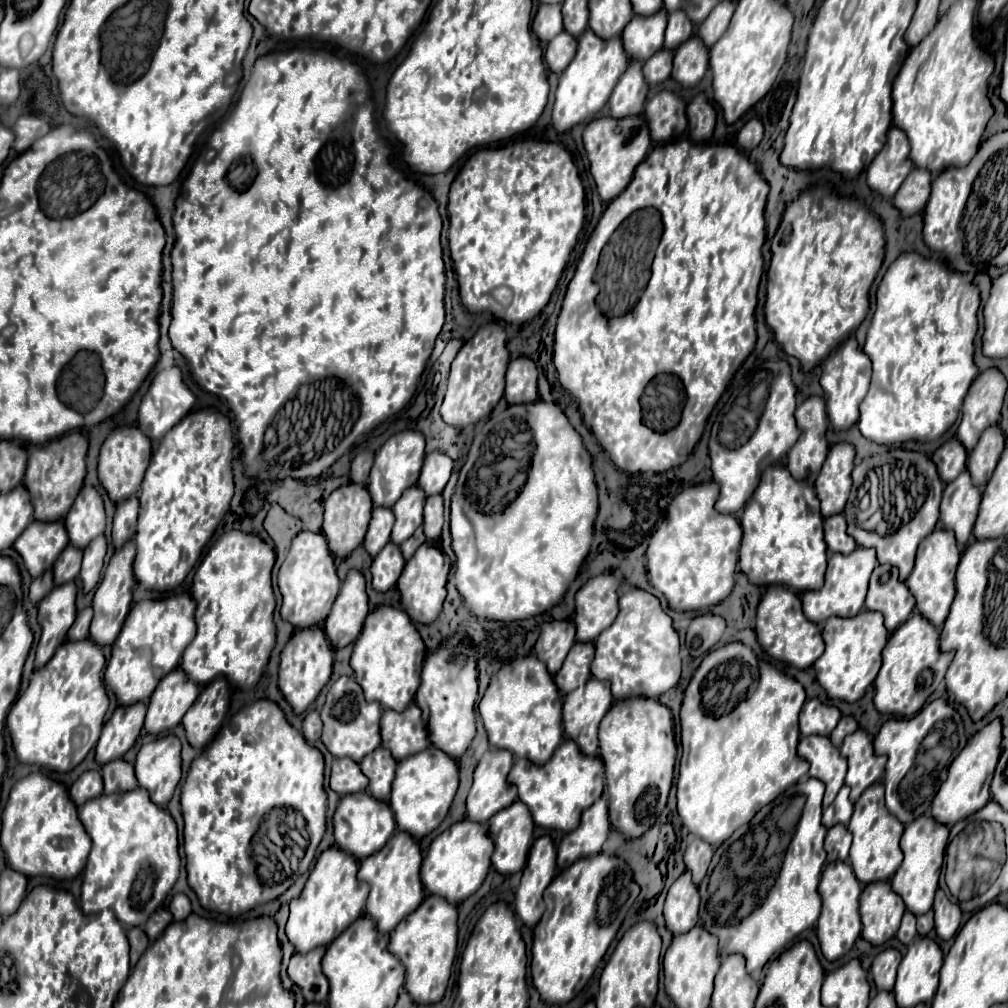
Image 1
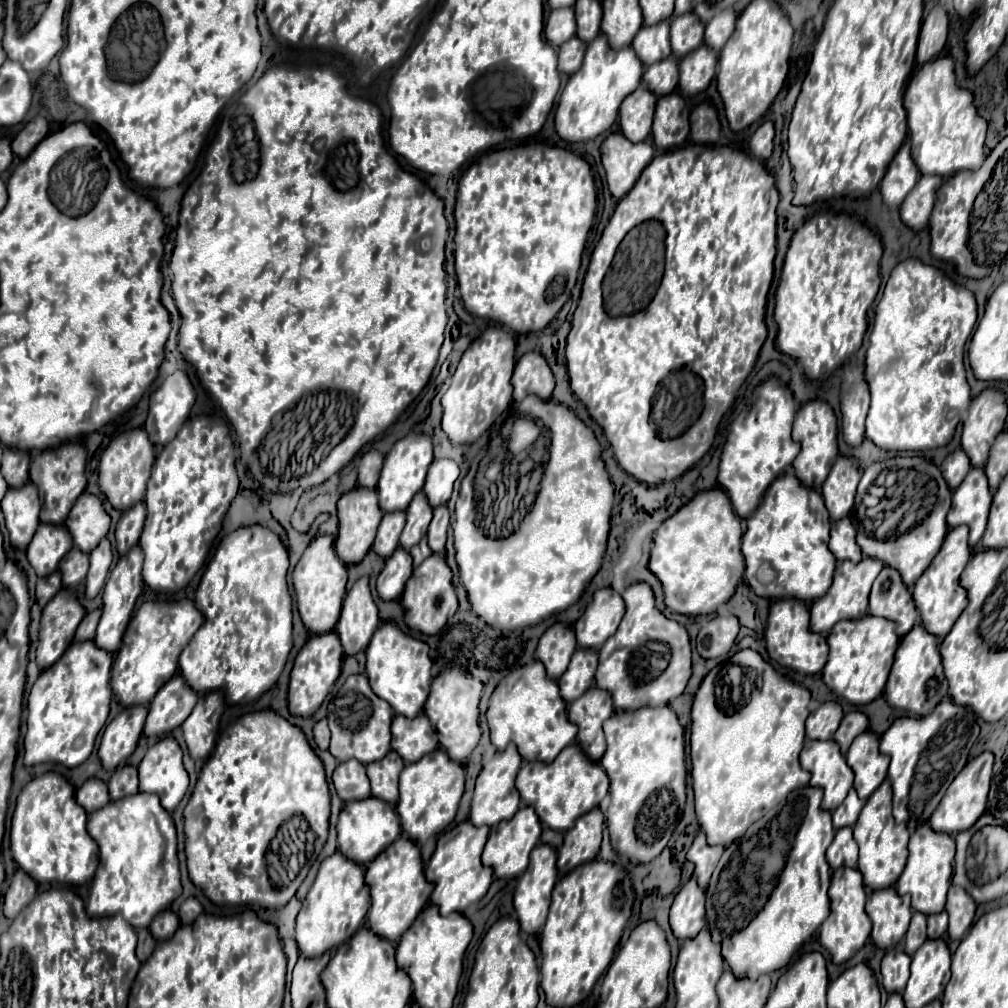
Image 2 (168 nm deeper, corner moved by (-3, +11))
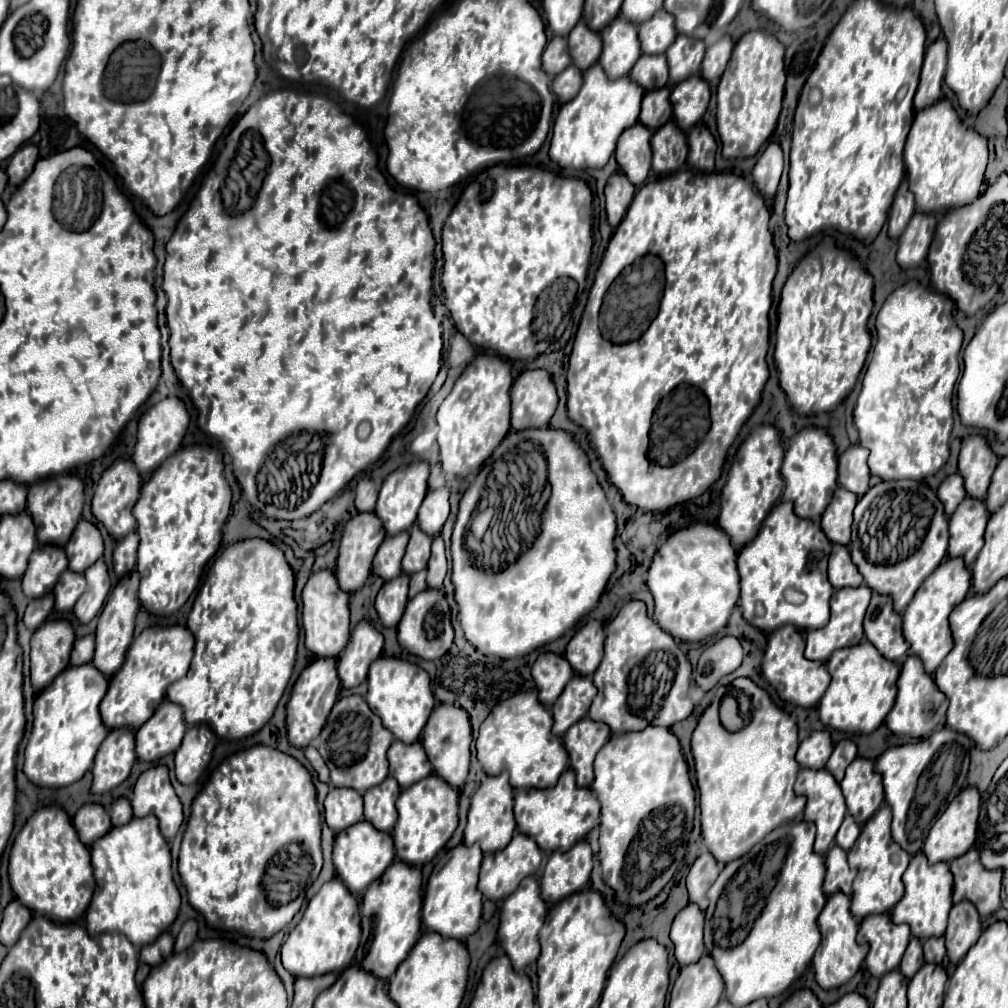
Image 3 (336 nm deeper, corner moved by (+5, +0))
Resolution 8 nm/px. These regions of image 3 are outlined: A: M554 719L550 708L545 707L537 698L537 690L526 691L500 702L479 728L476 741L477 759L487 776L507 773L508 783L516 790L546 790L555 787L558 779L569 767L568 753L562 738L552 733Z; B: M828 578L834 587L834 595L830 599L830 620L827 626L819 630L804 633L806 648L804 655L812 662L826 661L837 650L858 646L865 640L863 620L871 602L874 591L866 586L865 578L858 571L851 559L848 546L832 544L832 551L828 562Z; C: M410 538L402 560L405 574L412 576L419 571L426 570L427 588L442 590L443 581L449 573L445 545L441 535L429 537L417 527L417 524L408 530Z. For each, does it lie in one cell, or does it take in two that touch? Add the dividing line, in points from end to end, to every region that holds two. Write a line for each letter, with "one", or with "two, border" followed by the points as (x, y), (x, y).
A: one
B: two, border (865, 585), (843, 587), (834, 590)
C: two, border (432, 538), (430, 554), (426, 570)

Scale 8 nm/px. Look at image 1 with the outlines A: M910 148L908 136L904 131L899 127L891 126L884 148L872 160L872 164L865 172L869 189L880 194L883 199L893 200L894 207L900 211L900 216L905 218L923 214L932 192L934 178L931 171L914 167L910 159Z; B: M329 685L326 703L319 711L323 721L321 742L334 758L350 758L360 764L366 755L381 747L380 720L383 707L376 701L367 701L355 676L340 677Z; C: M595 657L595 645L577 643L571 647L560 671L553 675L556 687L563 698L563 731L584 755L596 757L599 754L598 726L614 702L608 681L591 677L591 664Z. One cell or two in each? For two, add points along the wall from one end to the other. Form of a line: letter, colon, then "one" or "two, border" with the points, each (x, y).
A: two, border (914, 167), (899, 186), (893, 199)
B: one
C: two, border (591, 678), (576, 688), (562, 697)

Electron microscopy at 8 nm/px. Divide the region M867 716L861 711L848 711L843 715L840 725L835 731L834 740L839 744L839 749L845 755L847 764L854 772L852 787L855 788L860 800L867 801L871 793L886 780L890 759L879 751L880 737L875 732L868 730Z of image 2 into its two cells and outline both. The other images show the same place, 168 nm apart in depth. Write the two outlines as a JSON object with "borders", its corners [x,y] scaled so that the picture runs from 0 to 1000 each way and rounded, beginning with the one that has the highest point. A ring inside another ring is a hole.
{"borders":[[[[841,705],[840,708],[836,709],[836,713],[834,713],[833,719],[827,729],[827,734],[832,738],[832,743],[836,749],[839,749],[841,746],[846,733],[853,727],[861,724],[861,721],[861,712],[854,705]]],[[[864,724],[853,727],[838,749],[847,766],[845,781],[853,794],[860,795],[864,787],[879,774],[883,753],[872,745],[873,731]]]]}

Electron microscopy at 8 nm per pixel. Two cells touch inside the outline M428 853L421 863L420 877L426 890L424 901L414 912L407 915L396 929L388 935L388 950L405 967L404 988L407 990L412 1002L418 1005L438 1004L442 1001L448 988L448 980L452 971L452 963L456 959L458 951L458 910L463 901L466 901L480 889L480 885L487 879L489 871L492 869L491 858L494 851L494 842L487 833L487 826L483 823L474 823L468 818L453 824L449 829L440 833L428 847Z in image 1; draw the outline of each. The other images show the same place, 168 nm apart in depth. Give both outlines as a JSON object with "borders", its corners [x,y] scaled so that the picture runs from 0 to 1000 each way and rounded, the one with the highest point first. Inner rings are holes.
{"borders":[[[[461,812],[432,830],[424,844],[417,864],[423,888],[435,888],[444,896],[455,899],[472,886],[483,872],[488,862],[490,835],[484,829],[482,817],[470,816]]],[[[423,888],[421,894],[411,905],[404,908],[393,922],[385,928],[385,942],[402,959],[401,980],[409,994],[415,997],[435,996],[444,980],[448,955],[454,943],[453,899],[444,896],[435,888]]]]}

